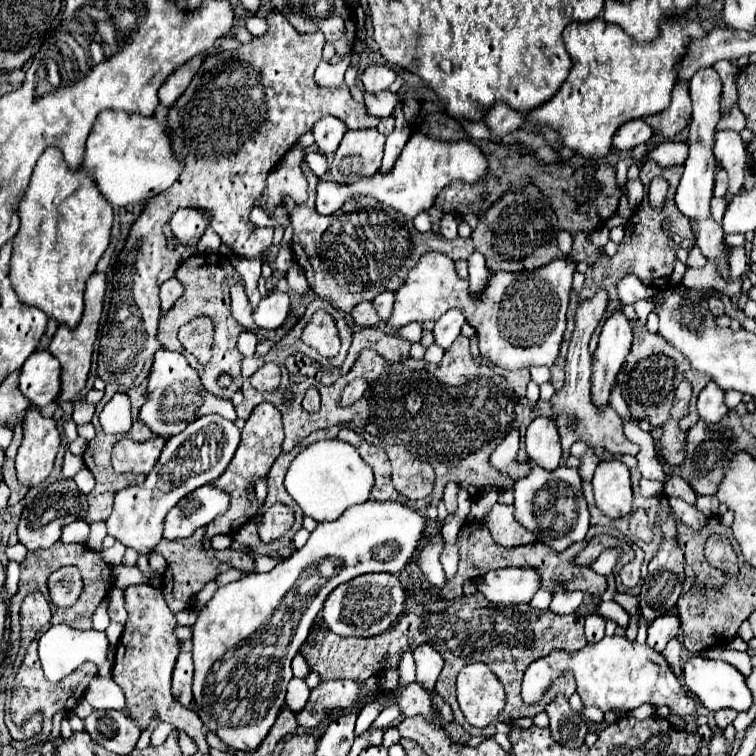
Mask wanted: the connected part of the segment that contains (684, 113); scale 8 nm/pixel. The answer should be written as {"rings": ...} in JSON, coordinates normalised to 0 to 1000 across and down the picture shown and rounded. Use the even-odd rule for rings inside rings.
{"rings":[[[896,107],[888,123],[888,139],[874,149],[851,155],[866,179],[877,179],[880,184],[890,184],[898,173],[903,173],[914,157],[914,128],[911,112],[906,107]]]}

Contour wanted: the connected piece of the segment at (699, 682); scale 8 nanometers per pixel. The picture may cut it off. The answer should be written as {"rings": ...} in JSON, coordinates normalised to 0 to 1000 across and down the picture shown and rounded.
{"rings":[[[914,866],[903,880],[903,896],[906,896],[906,909],[917,919],[922,919],[925,927],[940,940],[959,938],[959,935],[967,935],[972,940],[985,940],[996,930],[993,914],[985,906],[985,896],[970,880],[964,880],[959,874],[940,874],[940,872],[930,872],[925,866]]]}

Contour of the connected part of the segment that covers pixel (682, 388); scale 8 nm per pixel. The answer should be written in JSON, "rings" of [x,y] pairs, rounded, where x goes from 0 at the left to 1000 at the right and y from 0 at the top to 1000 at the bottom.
{"rings":[[[901,504],[901,509],[893,517],[890,538],[911,538],[911,530],[914,530],[914,507],[911,504]]]}

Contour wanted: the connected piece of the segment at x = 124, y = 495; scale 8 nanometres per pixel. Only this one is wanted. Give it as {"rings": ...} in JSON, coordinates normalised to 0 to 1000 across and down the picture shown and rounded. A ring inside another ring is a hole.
{"rings":[[[269,549],[253,557],[245,570],[221,581],[208,615],[187,642],[168,644],[152,655],[149,679],[142,687],[142,705],[184,731],[200,731],[216,710],[216,687],[247,652],[292,631],[316,589],[316,567],[292,549]]]}

